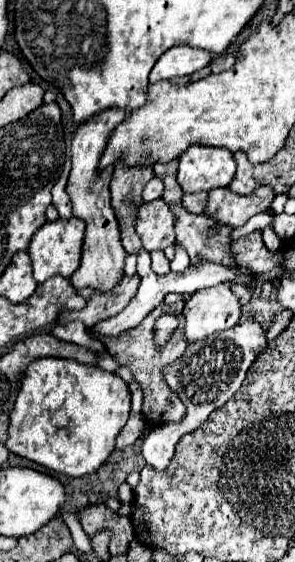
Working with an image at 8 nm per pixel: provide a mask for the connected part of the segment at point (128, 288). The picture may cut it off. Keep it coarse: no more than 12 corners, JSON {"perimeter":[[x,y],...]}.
{"perimeter":[[125,275],[109,293],[81,289],[81,311],[63,311],[57,323],[81,319],[91,329],[133,299],[139,277]]}

